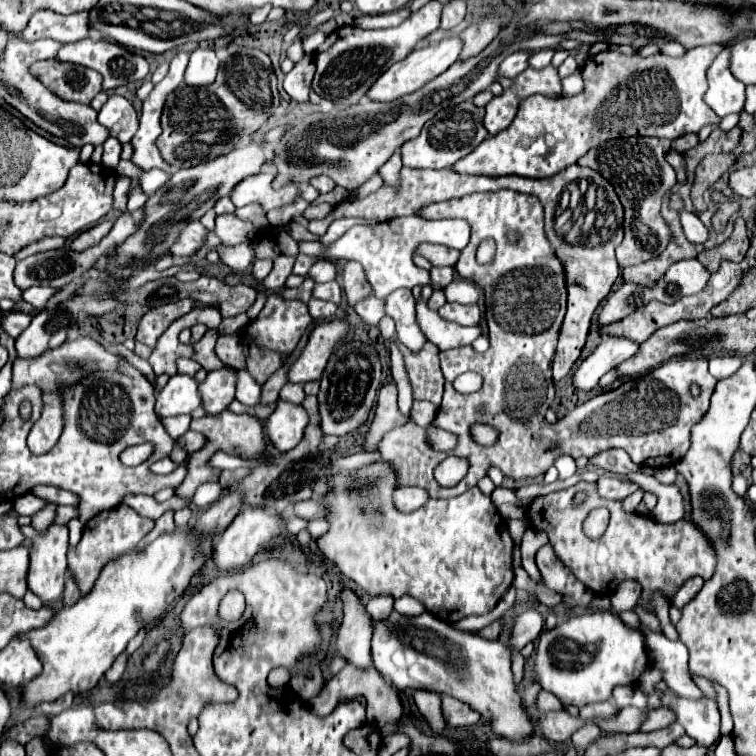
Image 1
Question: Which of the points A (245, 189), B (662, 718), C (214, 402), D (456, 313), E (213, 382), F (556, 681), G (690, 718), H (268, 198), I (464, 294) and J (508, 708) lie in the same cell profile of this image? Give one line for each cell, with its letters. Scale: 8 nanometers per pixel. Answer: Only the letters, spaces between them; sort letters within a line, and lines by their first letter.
A H
B
C E
D
F
G
I
J

